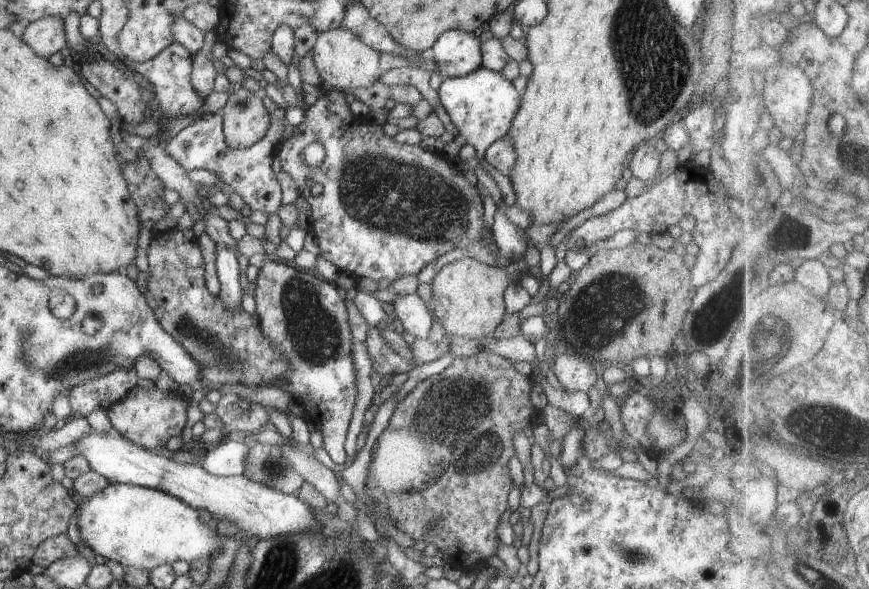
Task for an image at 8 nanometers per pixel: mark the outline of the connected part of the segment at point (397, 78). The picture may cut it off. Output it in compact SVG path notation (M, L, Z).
M407 66L395 69L389 69L382 73L379 81L387 87L397 87L402 85L415 86L433 108L438 106L439 94L437 90L430 87L428 81L430 80L431 72L424 68L416 68L414 66Z

